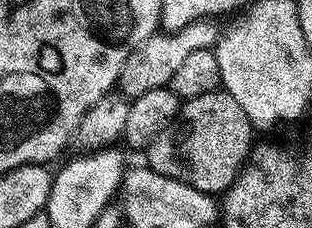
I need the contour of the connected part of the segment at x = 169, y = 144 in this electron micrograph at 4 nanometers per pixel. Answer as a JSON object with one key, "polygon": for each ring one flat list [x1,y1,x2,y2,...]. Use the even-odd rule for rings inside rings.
{"polygon":[[229,93,190,97,182,104,177,120,149,144,147,165,159,175,179,179,210,195,221,195,245,168,255,145,253,133,253,122]]}

